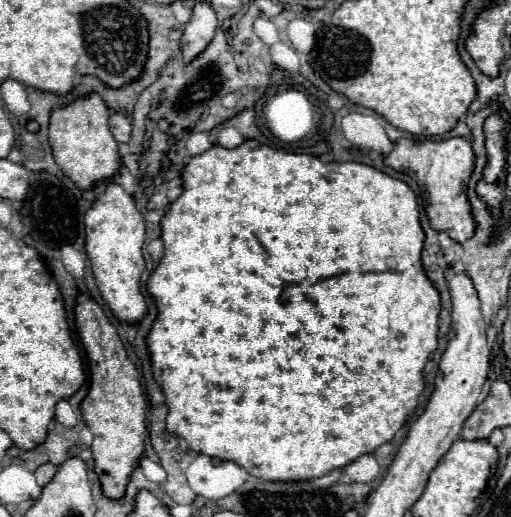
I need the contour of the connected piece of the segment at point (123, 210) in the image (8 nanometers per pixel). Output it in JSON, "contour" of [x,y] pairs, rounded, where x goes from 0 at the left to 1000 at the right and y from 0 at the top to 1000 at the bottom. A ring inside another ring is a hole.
{"contour":[[[211,354],[207,373],[188,385],[180,404],[168,412],[168,489],[176,497],[180,528],[188,536],[188,551],[200,567],[200,578],[219,598],[223,613],[239,625],[266,629],[290,605],[286,578],[274,563],[274,532],[282,528],[282,420],[266,404],[258,381],[231,358]]]}

